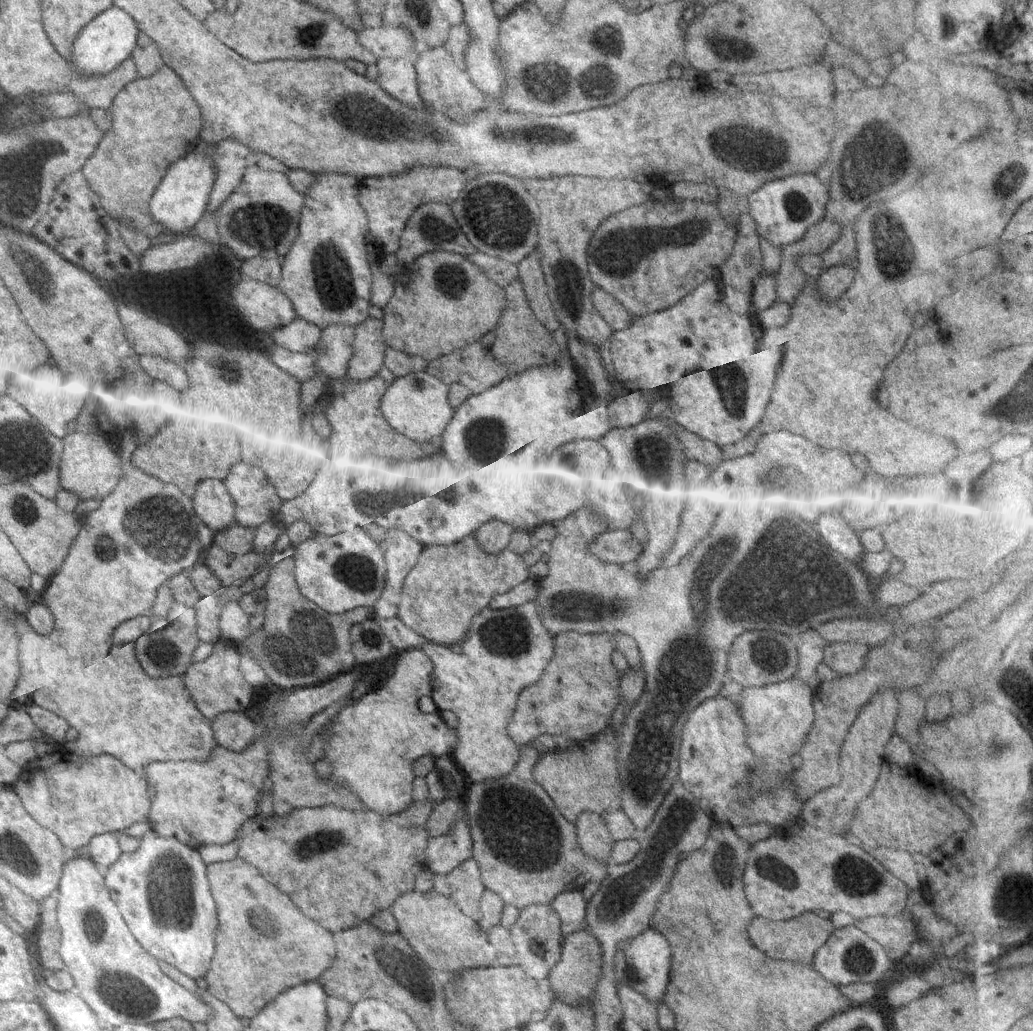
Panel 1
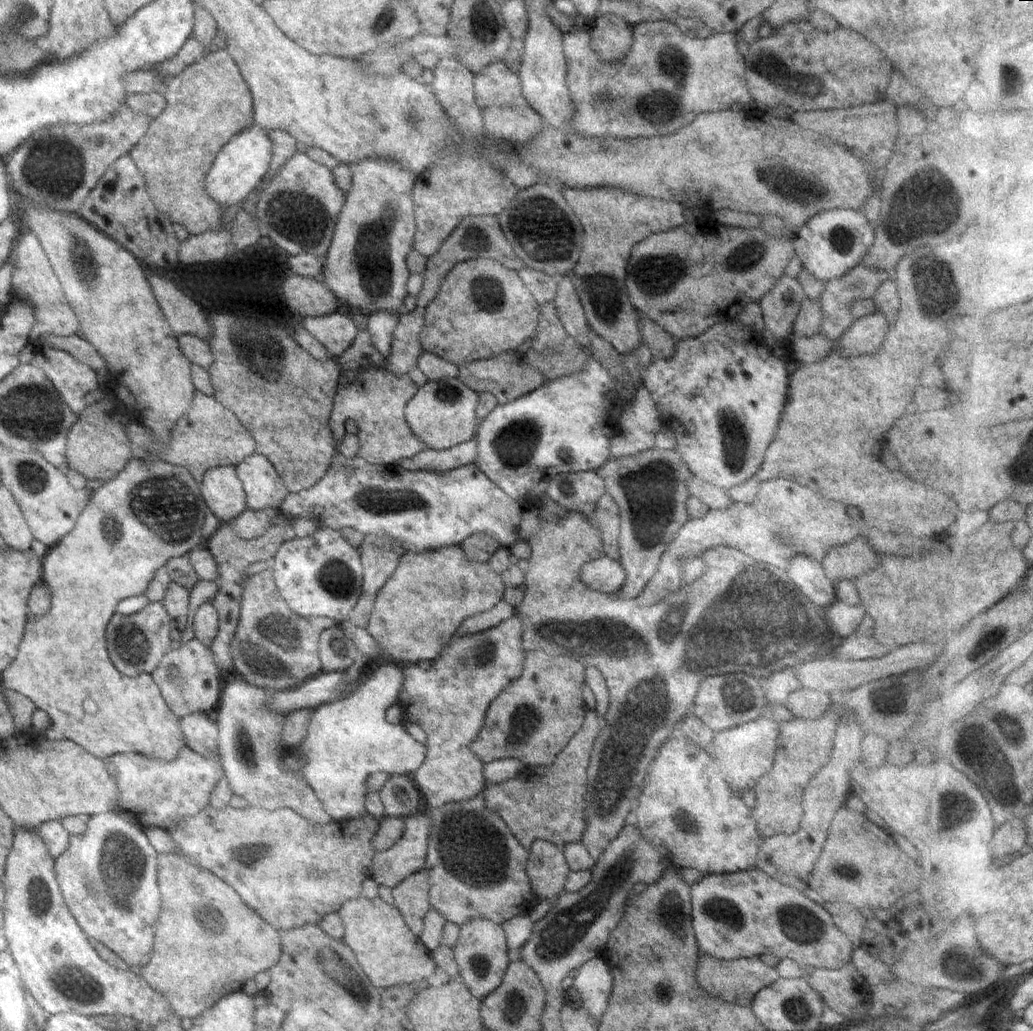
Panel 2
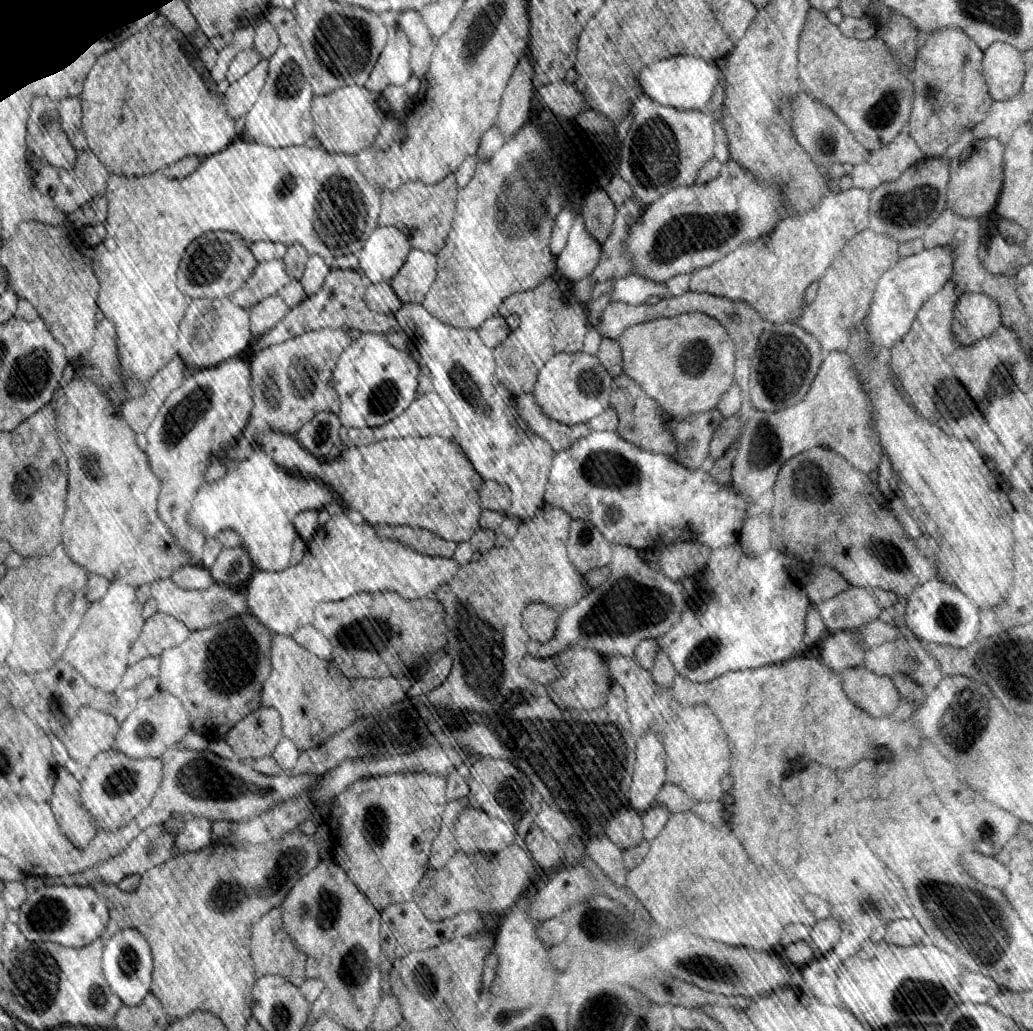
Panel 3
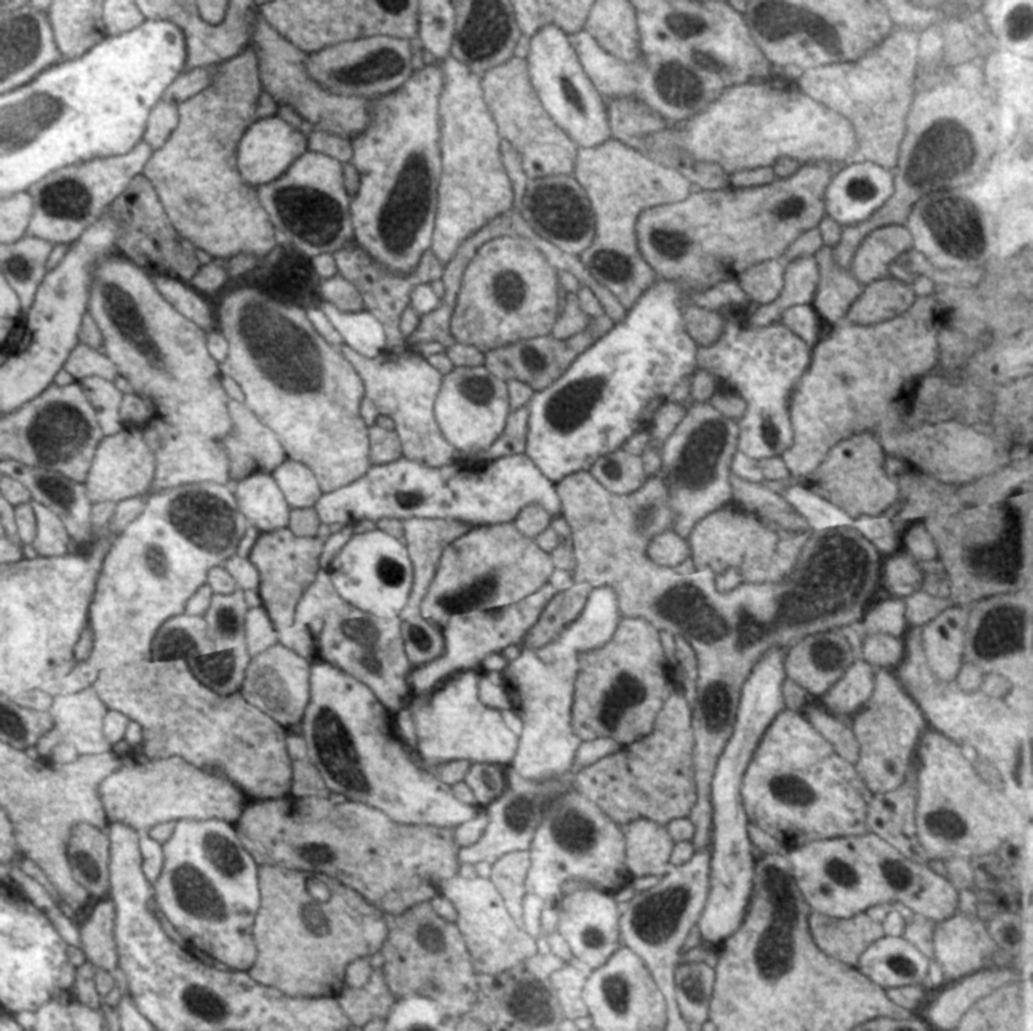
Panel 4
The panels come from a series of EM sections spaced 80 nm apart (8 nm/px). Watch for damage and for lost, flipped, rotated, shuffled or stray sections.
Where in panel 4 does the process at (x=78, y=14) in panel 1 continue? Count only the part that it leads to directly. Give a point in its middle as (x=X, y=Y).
(x=120, y=14)

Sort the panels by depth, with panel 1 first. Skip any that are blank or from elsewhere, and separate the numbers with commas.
1, 2, 3, 4

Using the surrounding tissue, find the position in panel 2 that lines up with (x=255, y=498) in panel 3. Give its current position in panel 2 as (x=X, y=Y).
(x=353, y=739)

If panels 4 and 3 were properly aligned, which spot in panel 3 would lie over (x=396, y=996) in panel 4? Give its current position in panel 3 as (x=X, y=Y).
(x=0, y=592)

